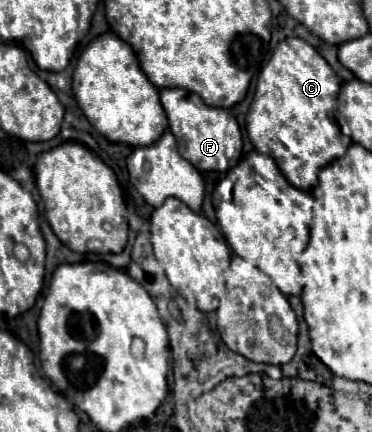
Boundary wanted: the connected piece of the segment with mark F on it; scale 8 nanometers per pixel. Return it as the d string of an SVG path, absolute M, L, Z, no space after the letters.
M182 88L160 90L160 102L166 110L170 130L176 136L178 150L200 172L228 172L242 156L242 134L236 118L224 108L212 108L198 98L198 94Z

